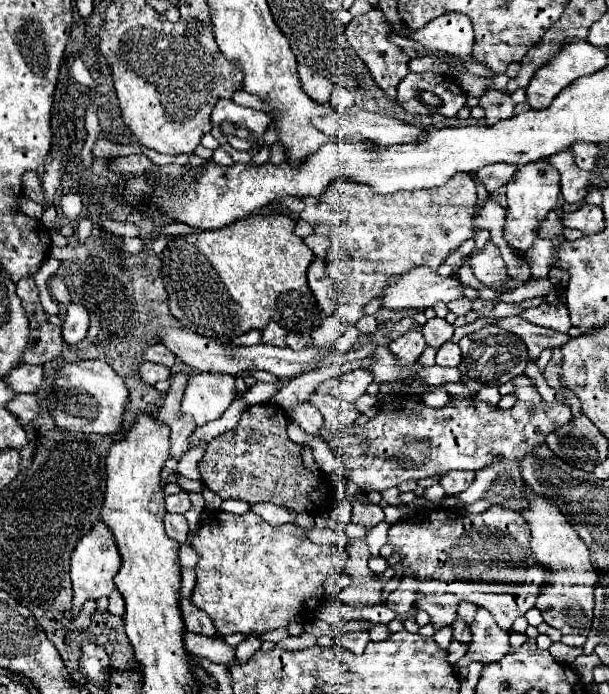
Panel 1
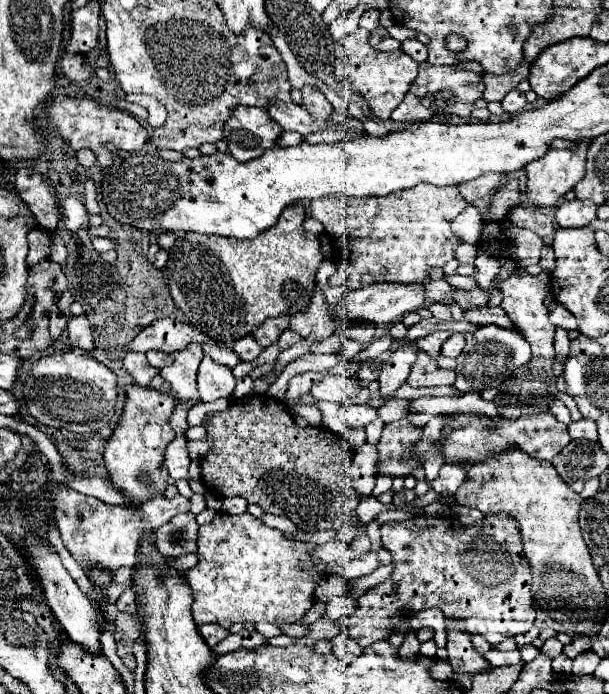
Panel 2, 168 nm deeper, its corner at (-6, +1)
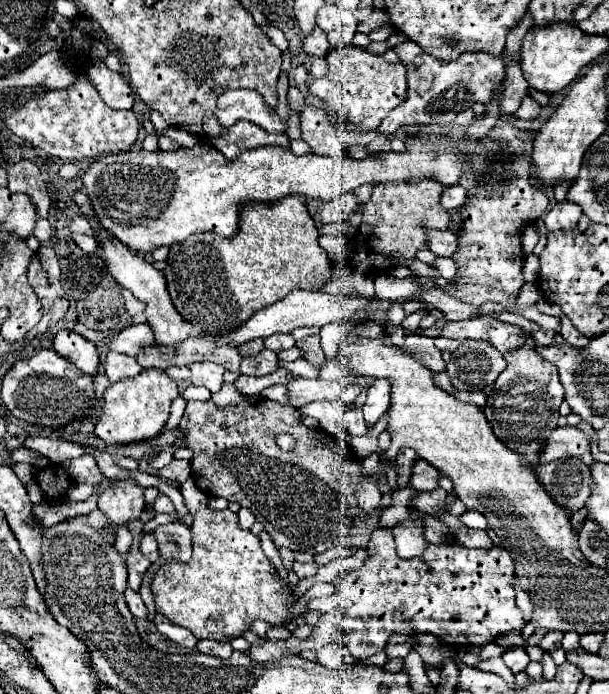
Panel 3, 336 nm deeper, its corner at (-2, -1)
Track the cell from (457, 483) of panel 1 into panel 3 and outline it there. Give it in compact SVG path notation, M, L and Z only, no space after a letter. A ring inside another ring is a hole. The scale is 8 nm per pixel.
M416 459L414 469L412 469L412 479L410 479L410 485L414 489L432 491L438 487L438 479L440 479L440 471L436 471L436 467L432 467L424 459Z

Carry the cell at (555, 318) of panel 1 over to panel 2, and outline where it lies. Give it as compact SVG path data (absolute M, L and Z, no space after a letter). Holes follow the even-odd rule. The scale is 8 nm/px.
M552 303L552 305L548 307L548 311L550 311L550 321L552 321L552 325L562 327L562 329L566 329L566 331L578 329L576 317L572 317L572 313L570 313L568 309L564 309L564 305Z

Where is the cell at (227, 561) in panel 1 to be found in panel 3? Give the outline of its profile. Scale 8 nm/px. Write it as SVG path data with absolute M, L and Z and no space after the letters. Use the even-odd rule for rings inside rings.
M192 479L182 483L180 491L194 517L194 555L188 563L168 561L160 565L152 581L156 609L172 623L190 629L196 639L230 641L242 635L254 619L276 627L284 625L290 609L296 605L296 591L280 579L274 563L264 555L258 535L250 529L242 529L238 515L230 509L212 511L204 503L204 491L200 491Z

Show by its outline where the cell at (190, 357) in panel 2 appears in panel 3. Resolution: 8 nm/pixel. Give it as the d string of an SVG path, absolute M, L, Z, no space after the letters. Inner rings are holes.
M92 225L98 241L102 245L104 251L104 261L108 265L110 275L126 289L130 289L134 293L136 299L146 303L146 319L150 323L150 327L154 329L156 335L156 343L164 345L164 347L180 347L182 341L186 341L192 335L192 325L188 321L184 321L180 317L180 313L174 309L170 295L166 291L166 279L162 277L162 271L156 271L148 261L144 261L142 257L138 257L134 251L130 251L126 245L122 245L120 241L112 241L108 239L108 233L100 231L100 225Z

